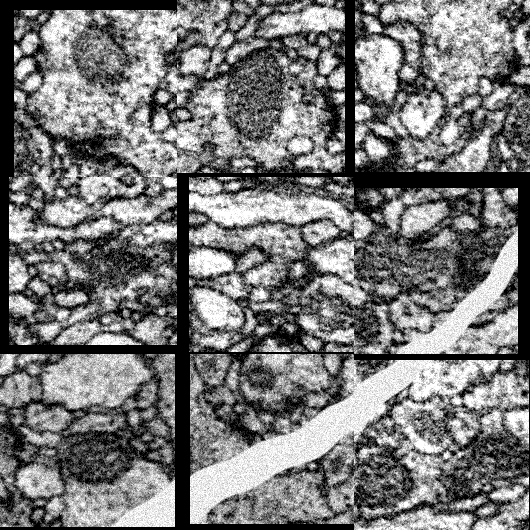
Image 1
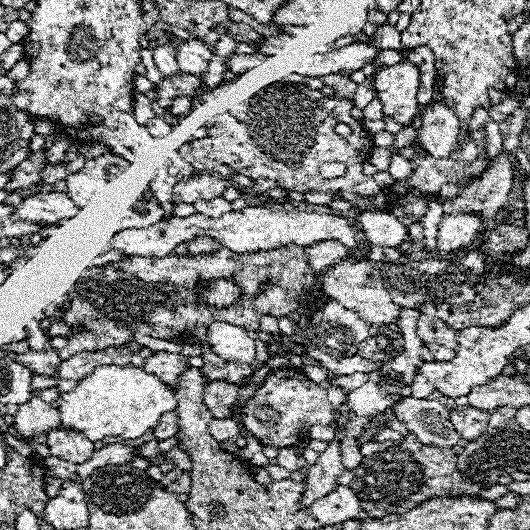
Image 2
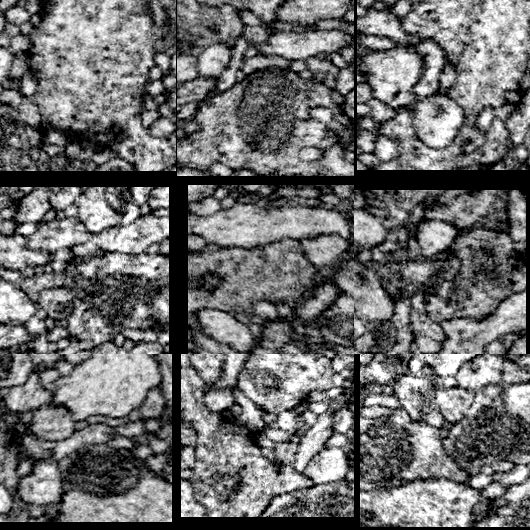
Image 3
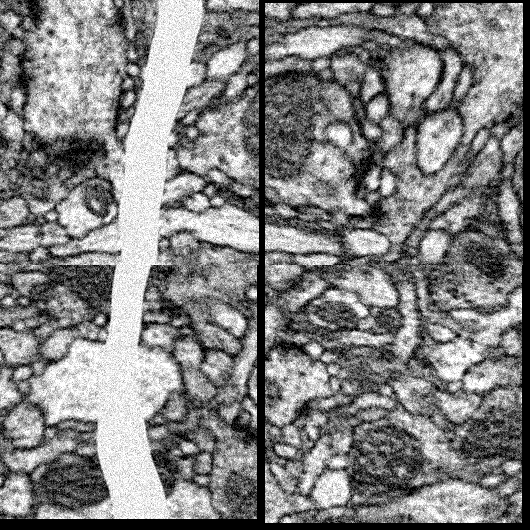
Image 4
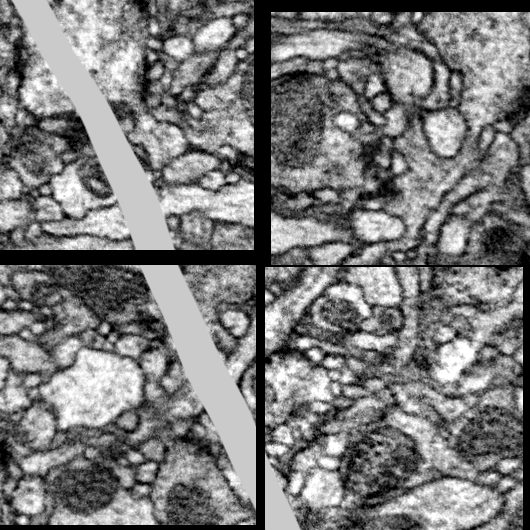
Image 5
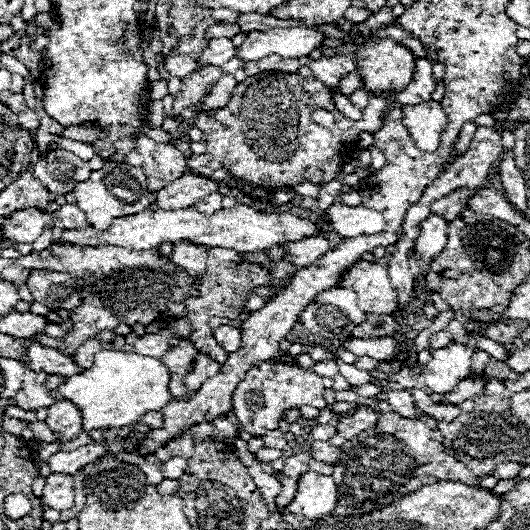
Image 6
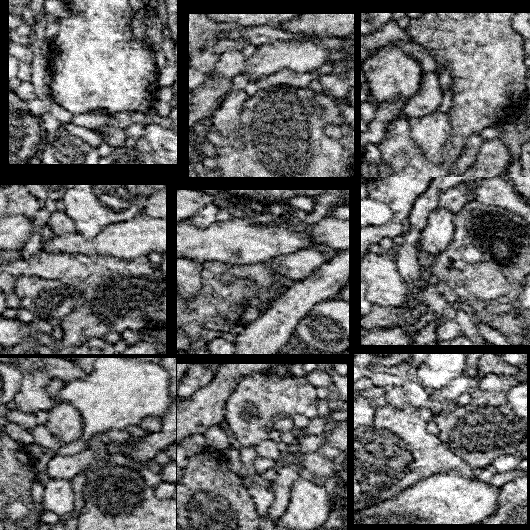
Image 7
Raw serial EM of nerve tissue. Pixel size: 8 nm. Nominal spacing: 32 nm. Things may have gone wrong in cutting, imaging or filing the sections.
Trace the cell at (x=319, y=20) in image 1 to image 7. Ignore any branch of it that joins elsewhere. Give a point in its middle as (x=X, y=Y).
(x=301, y=58)

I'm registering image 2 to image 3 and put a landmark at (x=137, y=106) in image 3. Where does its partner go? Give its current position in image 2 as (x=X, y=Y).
(x=128, y=100)

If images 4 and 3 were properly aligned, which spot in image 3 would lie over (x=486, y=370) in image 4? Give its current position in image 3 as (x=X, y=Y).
(x=478, y=366)

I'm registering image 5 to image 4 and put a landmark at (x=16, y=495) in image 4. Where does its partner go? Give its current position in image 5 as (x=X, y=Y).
(x=31, y=496)

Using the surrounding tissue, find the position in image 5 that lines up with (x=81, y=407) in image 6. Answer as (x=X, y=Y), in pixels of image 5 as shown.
(x=58, y=408)

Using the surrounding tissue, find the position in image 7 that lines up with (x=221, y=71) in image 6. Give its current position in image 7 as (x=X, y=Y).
(x=232, y=85)

